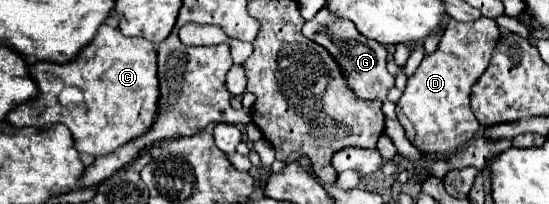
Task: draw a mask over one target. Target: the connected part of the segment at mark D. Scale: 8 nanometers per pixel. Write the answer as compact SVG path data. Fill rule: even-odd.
M482 17L482 21L476 23L458 23L450 19L438 49L424 57L416 73L408 79L404 93L396 103L396 113L406 137L422 153L448 155L474 139L480 123L470 109L470 89L488 69L498 41L500 29L494 19Z

